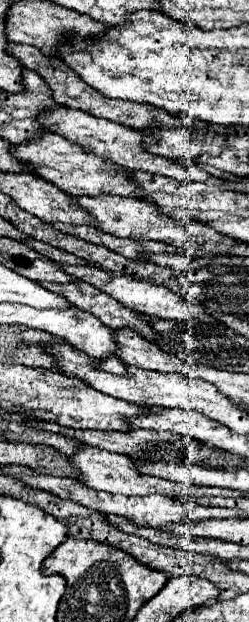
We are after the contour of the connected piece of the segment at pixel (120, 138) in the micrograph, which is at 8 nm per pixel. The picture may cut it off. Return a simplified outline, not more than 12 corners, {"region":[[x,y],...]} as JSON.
{"region":[[70,107],[42,125],[122,165],[176,181],[224,181],[142,149],[136,129]]}

